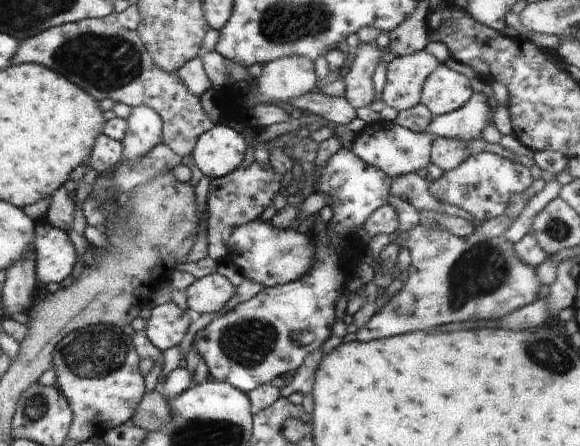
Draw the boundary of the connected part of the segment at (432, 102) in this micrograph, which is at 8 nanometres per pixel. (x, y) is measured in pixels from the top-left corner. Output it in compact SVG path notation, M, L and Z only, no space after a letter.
M440 63L425 80L420 103L425 104L432 114L443 115L464 106L472 95L468 75Z

